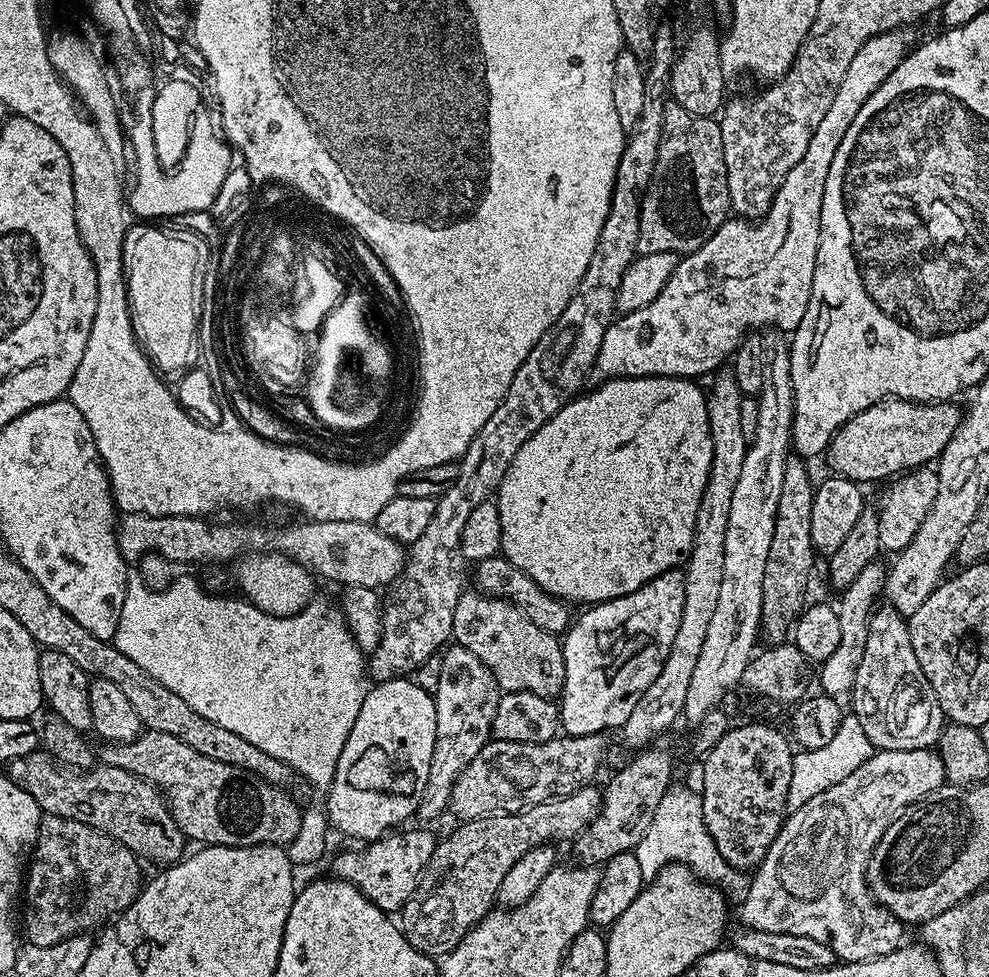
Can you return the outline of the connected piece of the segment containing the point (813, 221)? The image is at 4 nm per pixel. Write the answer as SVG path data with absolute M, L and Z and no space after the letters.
M905 26L886 34L871 36L866 46L862 46L862 50L854 54L850 67L846 70L846 78L842 78L842 86L838 86L838 94L834 94L834 102L830 102L830 110L826 110L818 130L814 130L814 138L810 138L810 146L806 146L806 154L802 154L802 162L798 162L798 166L794 166L794 170L786 174L782 186L772 199L770 210L755 222L748 218L725 220L724 225L705 244L698 246L698 250L677 259L674 274L670 274L666 286L662 286L662 294L658 294L658 298L650 302L650 306L642 306L642 310L625 312L613 319L598 350L595 375L600 375L600 378L701 378L707 372L715 373L715 368L735 353L736 345L745 334L753 330L772 329L791 334L798 325L804 323L814 282L822 198L826 194L826 174L830 174L830 162L834 162L834 154L838 154L838 146L842 146L842 138L846 138L846 130L850 130L850 122L858 118L858 110L862 110L866 98L870 98L870 94L874 94L874 90L878 90L878 86L882 86L882 82L886 82L890 74L894 74L896 67L917 43L912 31L911 27Z

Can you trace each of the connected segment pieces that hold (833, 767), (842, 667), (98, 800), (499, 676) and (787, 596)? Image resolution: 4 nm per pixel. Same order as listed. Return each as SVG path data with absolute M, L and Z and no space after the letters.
M851 714L845 715L841 719L838 734L834 734L834 738L826 742L826 746L800 750L793 755L790 789L787 791L787 809L793 812L806 806L806 802L822 794L822 790L830 790L834 782L842 782L842 778L854 774L854 770L858 770L858 766L862 766L864 760L872 757L873 751L870 738L866 738L858 718Z
M872 561L867 564L866 569L854 578L854 582L850 586L841 591L842 596L840 602L836 604L836 613L838 614L838 622L841 625L841 641L838 649L830 654L830 658L821 663L820 684L823 695L843 697L851 691L858 666L862 660L863 648L865 646L870 615L872 615L877 598L883 593L884 580L887 576L885 565L880 565L879 561Z
M37 750L26 754L26 758L11 760L6 766L6 771L14 786L26 790L26 794L30 794L34 802L38 802L41 813L58 818L70 818L74 822L97 828L119 843L125 844L141 861L149 860L152 864L160 864L156 866L171 866L176 861L184 859L186 855L186 838L178 822L174 822L172 811L168 809L168 801L156 785L130 774L130 770L118 770L114 766L101 763L89 772L77 772L74 768L65 768L64 765L57 764L47 752Z
M479 590L464 591L458 606L454 606L451 639L477 656L504 692L533 692L549 698L563 693L566 678L563 643L546 630L538 630L508 600L486 596Z
M789 455L786 471L782 473L782 494L778 497L778 514L774 522L774 538L770 538L770 554L766 558L766 574L762 578L762 614L760 630L769 645L779 645L789 639L797 616L805 607L804 591L812 572L812 535L810 518L814 506L814 480L808 468L796 457Z

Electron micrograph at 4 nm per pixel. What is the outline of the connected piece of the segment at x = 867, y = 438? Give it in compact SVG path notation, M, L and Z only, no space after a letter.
M880 400L854 414L854 418L850 418L832 434L826 461L835 475L843 476L846 480L887 481L897 474L939 461L950 438L958 430L961 419L962 408L956 402L919 404L917 400Z

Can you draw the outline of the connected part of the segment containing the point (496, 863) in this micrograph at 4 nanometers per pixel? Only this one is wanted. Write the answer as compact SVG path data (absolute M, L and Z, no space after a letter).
M589 786L579 788L569 796L557 796L555 800L547 800L519 812L502 812L495 816L463 821L456 826L460 828L454 829L445 840L441 839L437 843L436 852L430 858L428 867L420 878L416 893L404 905L402 909L404 937L426 956L433 958L447 956L449 952L456 949L458 942L462 942L462 938L473 926L493 911L497 903L499 887L502 886L502 880L509 873L510 868L535 847L555 845L556 840L575 841L576 837L588 829L590 822L594 822L594 818L600 812L601 799L601 789Z

